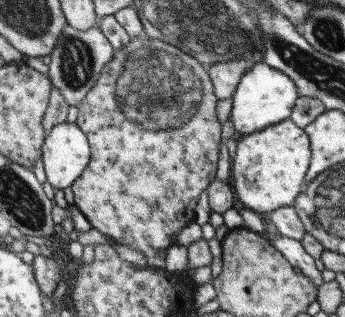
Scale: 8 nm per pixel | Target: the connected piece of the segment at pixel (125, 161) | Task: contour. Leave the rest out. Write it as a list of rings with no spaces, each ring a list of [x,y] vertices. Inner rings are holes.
[[[144,35],[131,38],[127,46],[114,51],[113,59],[105,64],[95,85],[77,105],[78,116],[75,123],[87,136],[90,145],[90,162],[70,187],[74,193],[73,204],[97,231],[107,235],[116,244],[127,245],[129,248],[147,255],[145,257],[147,266],[145,267],[149,269],[157,268],[157,270],[165,271],[166,251],[174,244],[174,237],[196,217],[196,205],[200,200],[200,195],[216,178],[222,126],[217,119],[217,112],[215,112],[217,100],[218,97],[214,94],[214,86],[208,70],[200,64],[197,58],[176,49],[175,46],[168,45],[168,42]]]

